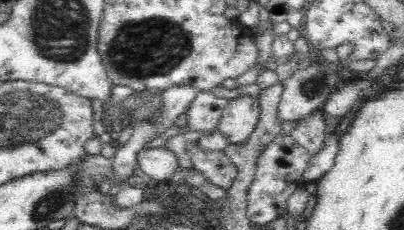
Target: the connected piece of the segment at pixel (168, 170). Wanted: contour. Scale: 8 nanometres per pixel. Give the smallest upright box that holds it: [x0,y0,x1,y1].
[137,147,180,187]

